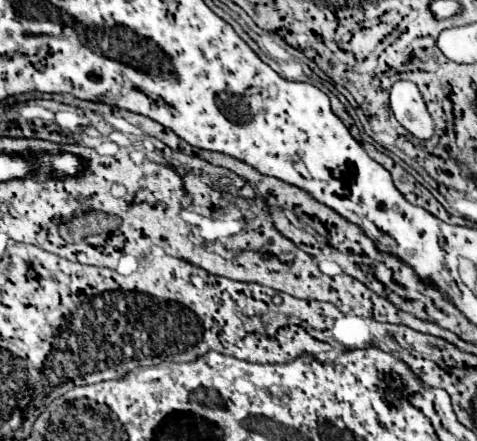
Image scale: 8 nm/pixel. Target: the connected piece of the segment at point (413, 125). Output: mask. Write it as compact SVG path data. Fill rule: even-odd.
M406 81L394 83L390 91L390 103L396 119L418 139L430 139L434 131L434 121L424 109L424 101L416 87Z

